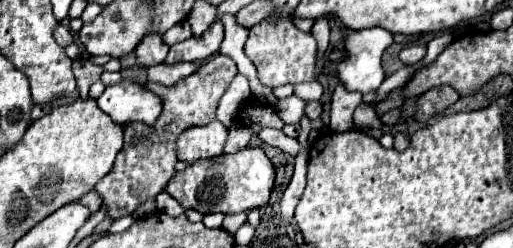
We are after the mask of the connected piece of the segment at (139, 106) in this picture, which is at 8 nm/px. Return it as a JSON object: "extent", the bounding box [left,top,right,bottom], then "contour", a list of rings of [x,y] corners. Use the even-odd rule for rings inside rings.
{"extent":[96,79,162,125],"contour":[[[124,79],[118,85],[106,87],[106,91],[96,99],[96,103],[118,125],[134,121],[152,125],[162,113],[162,99],[152,91],[142,89],[132,79]]]}

